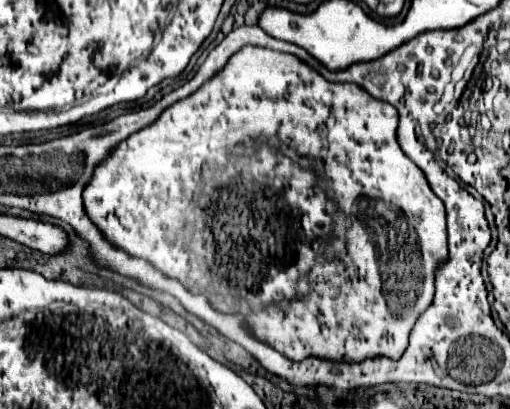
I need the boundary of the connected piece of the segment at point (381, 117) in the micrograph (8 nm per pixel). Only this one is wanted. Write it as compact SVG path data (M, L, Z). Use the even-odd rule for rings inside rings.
M242 46L228 60L228 66L224 66L224 70L220 70L220 74L216 74L216 78L210 78L204 86L200 86L188 98L178 100L172 106L168 106L160 114L160 118L156 118L156 122L152 122L152 126L138 130L136 134L128 136L128 140L120 142L118 146L114 146L108 152L108 158L104 158L104 162L100 162L100 166L96 166L88 186L84 186L84 192L82 192L84 210L86 210L88 218L94 222L94 226L104 234L104 238L112 246L124 250L132 258L142 258L142 260L150 262L154 268L164 272L164 276L180 280L180 284L184 284L188 290L192 290L192 294L204 294L214 310L242 314L246 324L250 326L252 334L256 334L260 338L260 342L268 342L268 346L272 346L274 350L280 350L280 354L284 354L286 358L290 358L294 362L302 362L310 356L320 358L320 360L330 360L330 362L364 362L368 358L378 358L378 356L386 356L386 358L396 360L408 348L408 336L410 336L412 326L416 324L416 318L420 318L420 314L432 304L434 274L448 260L444 204L432 192L424 172L398 146L396 128L398 128L398 110L392 104L386 104L386 102L380 102L380 100L368 96L368 92L364 88L360 88L356 84L332 84L324 76L320 76L314 68L310 68L306 62L300 62L300 58L296 58L292 54L274 52L274 50L260 48L260 46ZM270 138L278 138L280 142L292 146L300 156L322 158L330 186L334 190L334 196L328 198L328 194L324 194L324 180L318 172L318 166L314 166L314 168L300 166L298 162L280 154L280 148L272 146L270 142L264 142L258 148L254 148L252 156L248 156L248 152L252 152L252 150L246 150L246 156L232 154L232 162L228 162L228 154L234 146L244 144L246 148L252 148L258 140L270 140ZM194 190L196 190L196 202L192 202L192 210L188 210L188 214L200 214L200 218L202 218L202 212L204 212L204 228L190 232L190 230L186 230L184 206L186 206L186 198L192 196ZM332 200L336 202L340 214L344 218L352 220L352 226L344 234L346 248L338 250L338 252L334 252L334 248L332 248L334 236L330 234L334 230L334 222L332 222L332 218L324 218L324 206L332 206ZM304 276L308 276L312 290L310 290L310 294L298 298L298 282Z

